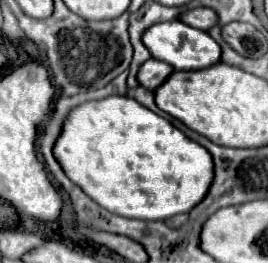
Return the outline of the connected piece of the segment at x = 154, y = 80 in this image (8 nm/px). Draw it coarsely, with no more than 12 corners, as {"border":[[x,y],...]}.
{"border":[[148,59],[140,65],[138,83],[154,91],[170,75],[164,61]]}

